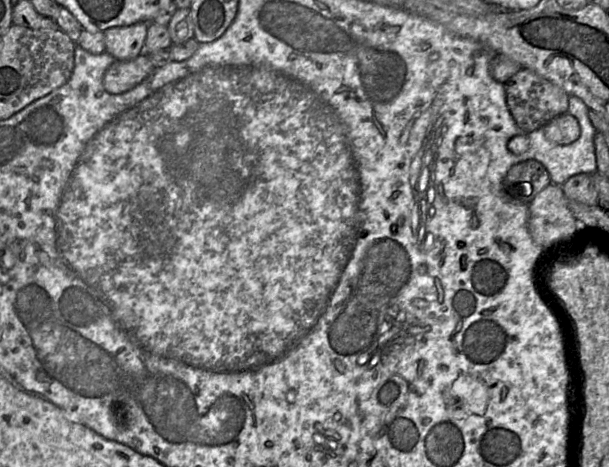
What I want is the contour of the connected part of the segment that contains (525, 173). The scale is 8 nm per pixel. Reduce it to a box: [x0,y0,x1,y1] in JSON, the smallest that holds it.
[501,159,550,204]

